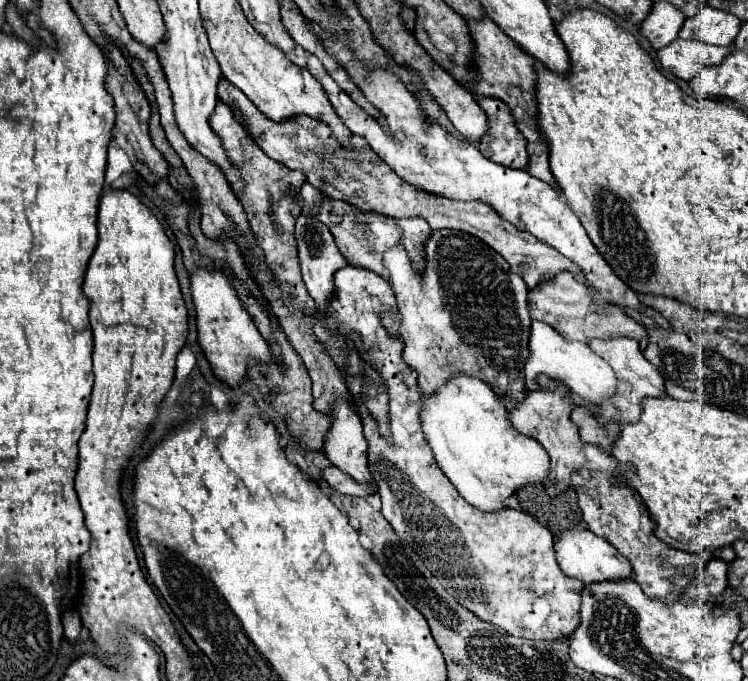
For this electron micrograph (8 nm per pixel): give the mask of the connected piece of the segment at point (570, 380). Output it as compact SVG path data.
M532 319L532 327L530 327L530 357L524 365L524 373L526 373L526 389L528 391L538 391L538 375L546 375L558 383L562 383L568 393L566 399L570 399L576 405L600 405L606 397L610 397L616 391L616 375L612 371L612 367L600 359L586 343L578 343L578 341L568 341L562 335L558 335L558 331L554 331L554 327L534 321Z

